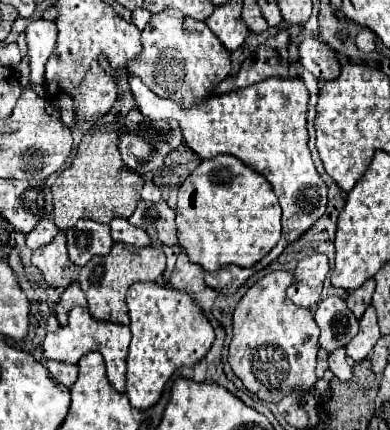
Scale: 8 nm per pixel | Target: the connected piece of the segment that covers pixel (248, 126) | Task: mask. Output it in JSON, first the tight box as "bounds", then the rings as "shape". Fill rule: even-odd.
{"bounds":[130,75,328,295],"shape":[[[136,75],[134,77],[130,77],[130,91],[132,91],[132,95],[136,97],[136,107],[146,115],[146,117],[150,117],[150,119],[176,119],[178,123],[180,123],[180,129],[182,129],[182,135],[184,135],[184,141],[186,141],[186,145],[194,151],[194,153],[198,153],[202,159],[210,159],[210,157],[216,157],[216,155],[220,155],[220,153],[228,153],[228,155],[234,155],[234,157],[238,157],[240,161],[244,161],[250,169],[254,169],[254,171],[258,171],[258,173],[262,173],[268,181],[270,181],[270,185],[272,185],[272,189],[274,189],[274,193],[276,193],[276,197],[278,197],[278,201],[280,201],[280,205],[282,205],[282,239],[278,241],[278,245],[264,257],[264,259],[260,259],[256,265],[252,265],[252,267],[238,267],[238,265],[226,265],[226,267],[220,267],[220,269],[216,269],[216,271],[212,271],[212,273],[206,273],[206,285],[208,287],[212,287],[212,289],[216,289],[216,291],[220,291],[220,293],[224,293],[224,295],[232,295],[248,277],[252,277],[256,271],[260,271],[260,269],[264,269],[266,265],[270,265],[282,251],[284,251],[284,247],[288,245],[288,243],[292,243],[292,241],[296,241],[304,231],[308,231],[322,215],[324,215],[324,211],[326,211],[326,203],[328,203],[328,197],[326,197],[326,183],[320,179],[320,175],[316,173],[316,169],[314,169],[314,163],[312,163],[312,157],[310,157],[310,149],[308,149],[308,131],[306,131],[306,107],[308,107],[308,89],[306,89],[306,85],[304,85],[304,81],[300,79],[300,77],[286,77],[286,79],[282,79],[282,77],[270,77],[270,79],[266,79],[266,81],[260,81],[260,83],[254,83],[254,85],[250,85],[250,87],[242,87],[242,89],[236,89],[236,91],[230,91],[230,93],[224,93],[224,95],[210,95],[210,97],[206,97],[206,99],[202,99],[200,103],[194,103],[192,107],[182,107],[178,101],[174,101],[174,99],[162,99],[162,97],[158,97],[156,93],[152,93]]]}

